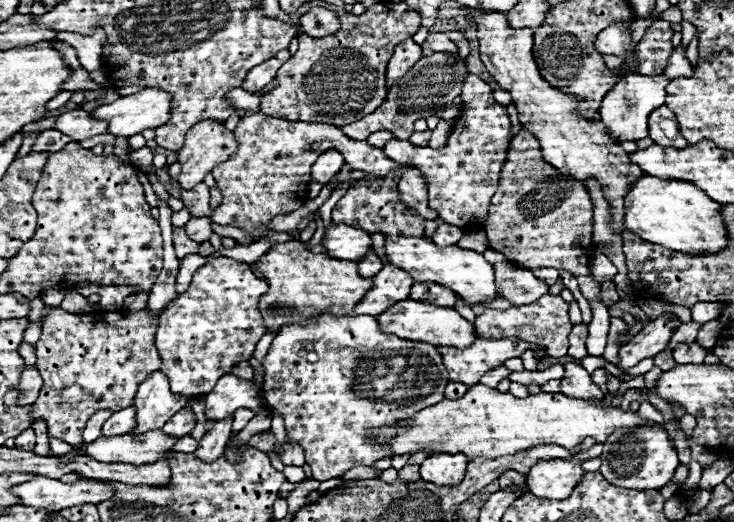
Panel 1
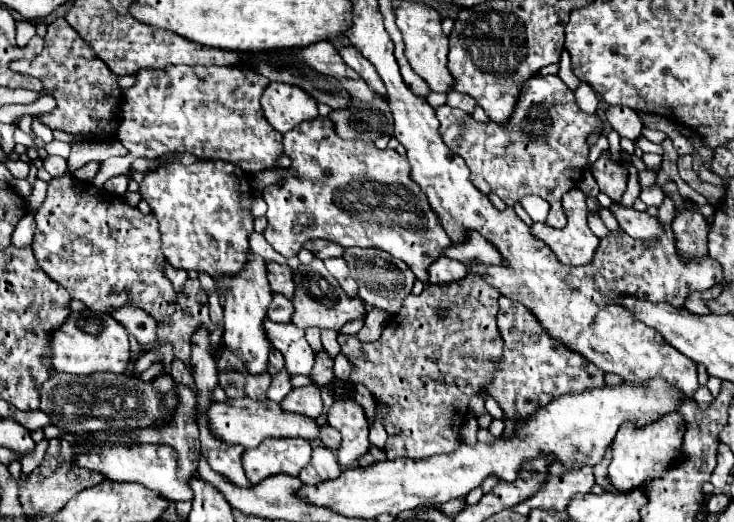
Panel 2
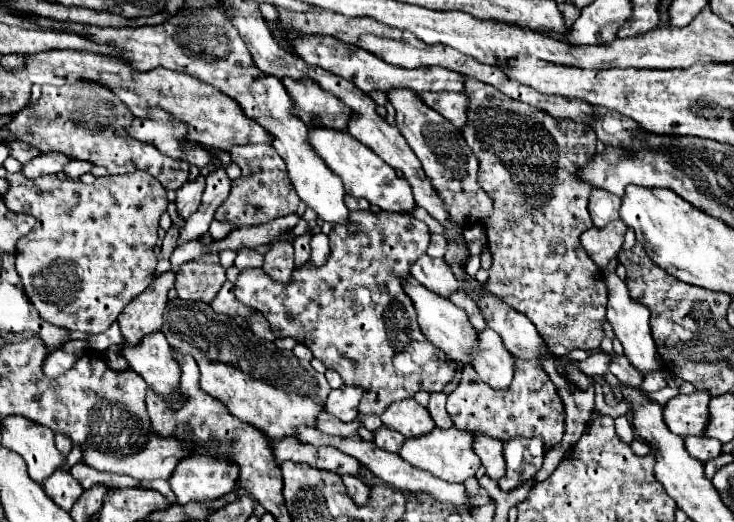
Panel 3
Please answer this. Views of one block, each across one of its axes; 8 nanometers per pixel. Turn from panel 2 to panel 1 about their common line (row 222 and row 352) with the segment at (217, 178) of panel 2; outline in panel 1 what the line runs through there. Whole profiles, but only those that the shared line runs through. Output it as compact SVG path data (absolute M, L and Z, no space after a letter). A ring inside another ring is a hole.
M226 256L214 258L194 274L190 288L184 294L178 294L178 298L172 300L160 314L160 324L156 332L156 348L162 356L160 370L170 378L172 392L178 392L186 398L208 394L214 388L214 384L224 374L228 374L238 362L252 358L256 342L264 336L258 298L266 292L268 292L268 284L258 276L254 276L248 264L236 262Z

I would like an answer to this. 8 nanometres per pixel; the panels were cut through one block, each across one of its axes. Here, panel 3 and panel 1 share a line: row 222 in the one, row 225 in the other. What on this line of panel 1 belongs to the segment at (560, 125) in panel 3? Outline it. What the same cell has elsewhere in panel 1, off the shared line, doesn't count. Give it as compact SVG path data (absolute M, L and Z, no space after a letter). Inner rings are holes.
M520 130L510 142L508 160L500 172L498 190L490 202L490 212L488 212L490 220L486 224L486 236L488 236L490 248L496 252L502 252L516 266L522 266L528 270L556 268L556 270L566 270L576 276L576 280L580 284L580 292L590 302L592 314L594 314L592 322L588 324L586 348L588 348L590 356L602 358L606 340L608 340L608 306L598 300L600 282L586 278L586 276L590 276L588 264L590 264L590 256L592 256L592 202L590 202L588 194L576 194L576 188L578 188L576 180L562 176L558 172L558 168L554 168L552 164L546 164L546 160L542 160L542 156L538 154L538 140L534 136L530 136L530 132Z

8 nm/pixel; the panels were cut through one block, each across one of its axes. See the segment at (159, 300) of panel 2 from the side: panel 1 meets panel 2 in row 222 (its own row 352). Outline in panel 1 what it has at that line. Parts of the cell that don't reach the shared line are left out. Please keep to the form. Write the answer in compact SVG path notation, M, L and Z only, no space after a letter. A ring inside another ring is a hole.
M54 308L54 310L50 312L50 316L44 320L44 324L42 324L42 336L40 336L40 340L36 342L36 368L38 368L38 372L40 372L42 378L44 378L44 386L42 386L42 390L40 390L38 400L32 404L32 414L30 414L32 420L44 420L46 426L48 426L48 434L50 434L52 438L64 440L64 442L68 442L68 444L72 444L72 446L82 446L82 444L84 444L84 442L82 442L82 430L86 428L86 422L88 422L98 410L112 410L112 412L118 412L118 410L122 410L122 408L126 408L126 406L132 406L134 396L136 396L136 390L138 390L138 384L140 384L142 380L146 380L146 376L150 376L152 372L158 372L158 368L160 368L160 364L162 364L162 360L160 360L160 356L158 356L158 350L154 348L154 332L156 332L156 326L158 326L158 316L160 316L160 312L154 314L154 312L150 312L148 308L138 310L138 312L128 312L128 314L124 314L124 310L118 310L118 312L96 310L96 312L90 312L90 314L68 314L68 312L60 310L60 308Z

